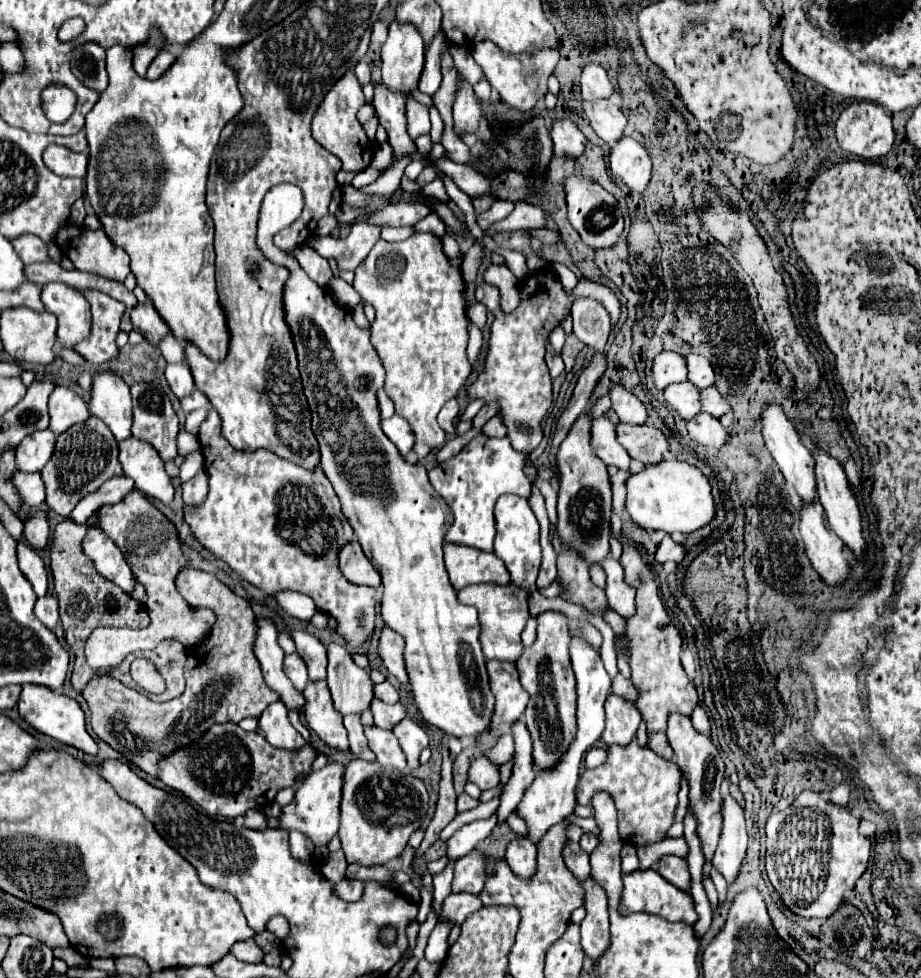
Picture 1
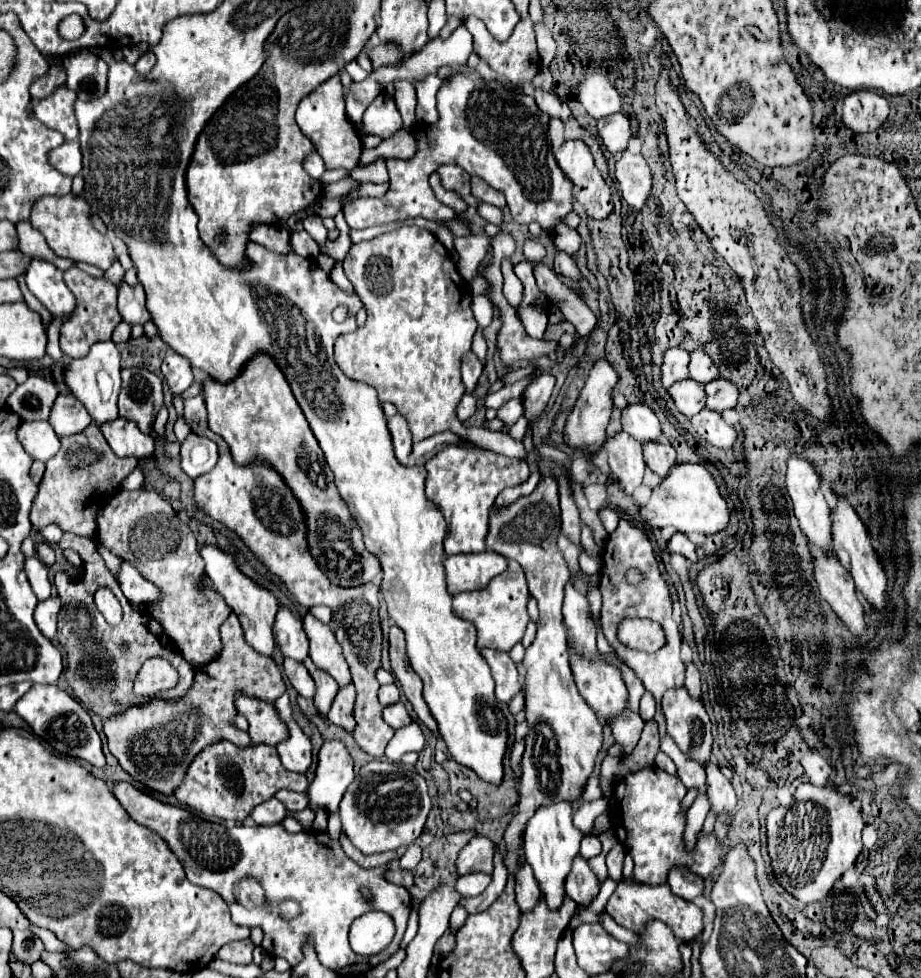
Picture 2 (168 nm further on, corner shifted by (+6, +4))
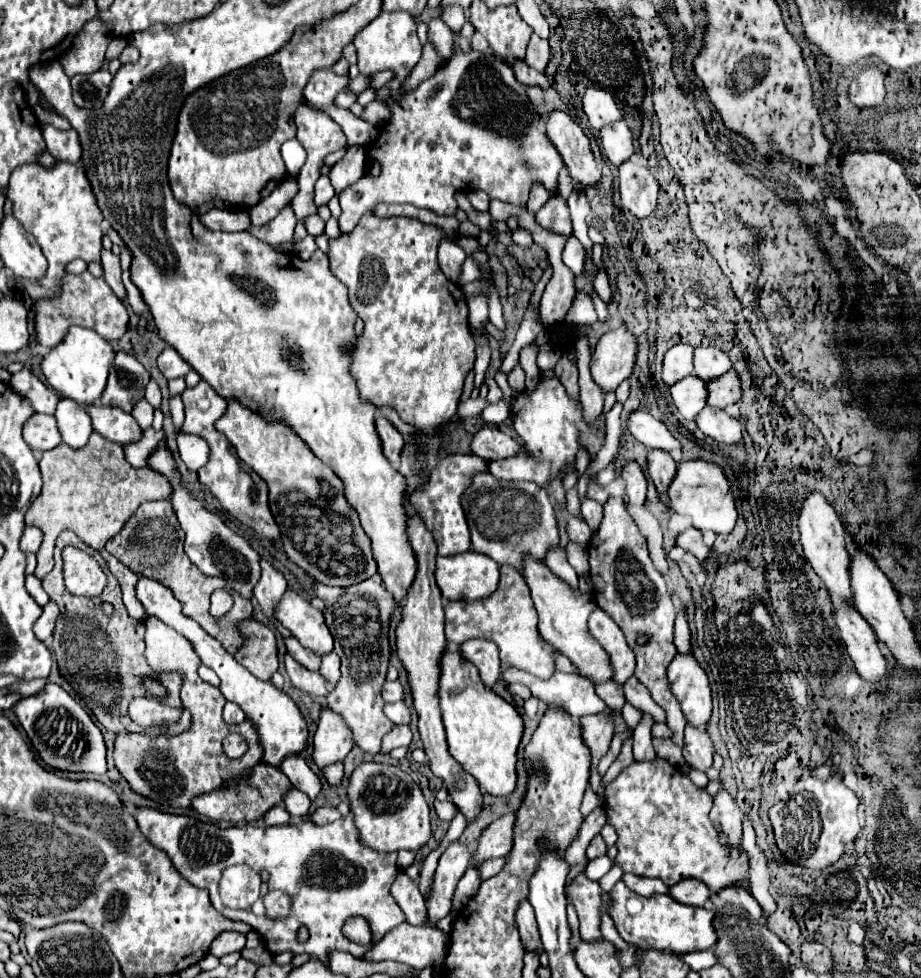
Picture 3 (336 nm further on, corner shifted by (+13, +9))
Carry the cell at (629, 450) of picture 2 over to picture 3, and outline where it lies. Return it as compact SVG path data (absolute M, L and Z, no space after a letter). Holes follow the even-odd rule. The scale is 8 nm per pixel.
M630 461L622 469L620 477L626 481L626 499L630 505L644 505L646 501L646 477L638 463Z

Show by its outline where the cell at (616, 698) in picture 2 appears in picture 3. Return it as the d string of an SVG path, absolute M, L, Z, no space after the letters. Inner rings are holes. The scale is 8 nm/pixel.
M530 555L522 557L522 569L520 575L524 577L530 597L538 611L538 631L540 635L552 643L562 655L566 655L584 675L590 677L596 685L612 679L612 667L606 651L598 645L598 641L588 631L588 615L592 613L592 593L582 593L578 589L572 589L570 585L564 585L560 577L554 577L554 573L548 569L548 565L540 559L534 559Z

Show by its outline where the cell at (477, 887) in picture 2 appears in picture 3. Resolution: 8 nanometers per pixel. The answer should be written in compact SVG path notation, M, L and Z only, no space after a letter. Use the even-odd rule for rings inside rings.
M498 857L498 859L488 859L480 865L480 877L482 879L488 879L488 877L494 877L496 873L500 873L500 869L508 863L508 857Z

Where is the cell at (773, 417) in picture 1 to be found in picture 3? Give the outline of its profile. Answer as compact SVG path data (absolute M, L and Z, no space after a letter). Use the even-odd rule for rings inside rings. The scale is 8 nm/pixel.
M810 493L800 519L798 519L798 529L800 529L800 541L804 547L804 555L810 561L812 569L816 575L824 581L828 593L832 599L838 599L842 603L854 603L852 589L850 589L850 577L848 577L848 567L850 567L850 553L846 549L846 529L832 509L832 505L820 495L820 493Z

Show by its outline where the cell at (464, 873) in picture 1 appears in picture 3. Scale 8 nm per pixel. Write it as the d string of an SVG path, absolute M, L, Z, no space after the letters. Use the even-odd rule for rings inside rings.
M506 813L496 819L488 829L482 831L478 849L474 851L474 861L482 863L492 857L506 857L512 849L512 829L516 823L516 813Z

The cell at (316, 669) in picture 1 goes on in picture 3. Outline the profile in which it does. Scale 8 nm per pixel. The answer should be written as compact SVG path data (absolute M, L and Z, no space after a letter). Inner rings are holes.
M260 557L260 567L262 567L262 575L260 575L260 581L256 583L254 587L254 597L258 599L258 603L262 605L262 611L264 615L274 623L274 627L280 631L282 637L288 637L290 631L284 629L274 617L272 617L272 605L276 605L282 597L282 593L286 591L286 579L284 575L272 565L268 563L266 559Z

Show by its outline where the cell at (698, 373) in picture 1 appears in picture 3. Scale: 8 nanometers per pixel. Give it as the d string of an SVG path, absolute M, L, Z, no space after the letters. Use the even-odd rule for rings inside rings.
M698 347L694 351L694 373L704 381L712 381L724 375L732 367L728 355L718 347Z

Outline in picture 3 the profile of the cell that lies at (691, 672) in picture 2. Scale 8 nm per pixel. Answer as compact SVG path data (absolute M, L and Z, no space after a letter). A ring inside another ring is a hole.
M684 609L676 617L676 629L674 629L674 643L680 653L690 653L690 629Z

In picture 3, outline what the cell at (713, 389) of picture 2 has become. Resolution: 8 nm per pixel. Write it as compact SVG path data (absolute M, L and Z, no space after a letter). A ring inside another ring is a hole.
M734 369L708 383L708 405L724 409L740 399L740 377Z

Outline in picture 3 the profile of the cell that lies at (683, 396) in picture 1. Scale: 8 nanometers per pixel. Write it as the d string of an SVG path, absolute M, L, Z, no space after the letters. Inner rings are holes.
M694 375L684 377L676 385L672 385L670 393L672 393L672 401L678 407L678 411L690 421L696 417L696 413L700 413L700 409L704 409L706 399L708 399L706 383Z

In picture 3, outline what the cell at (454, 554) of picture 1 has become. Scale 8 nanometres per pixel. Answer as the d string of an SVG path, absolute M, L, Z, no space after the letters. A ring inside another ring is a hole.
M466 551L436 559L436 583L448 601L476 601L498 587L498 565L486 555Z

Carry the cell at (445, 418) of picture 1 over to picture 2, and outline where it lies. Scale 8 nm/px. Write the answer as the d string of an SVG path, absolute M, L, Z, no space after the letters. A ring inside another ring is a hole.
M465 394L465 396L461 398L461 402L457 404L457 408L455 408L455 414L457 414L457 418L463 422L463 420L467 420L473 412L475 412L475 398L473 398L471 394Z

